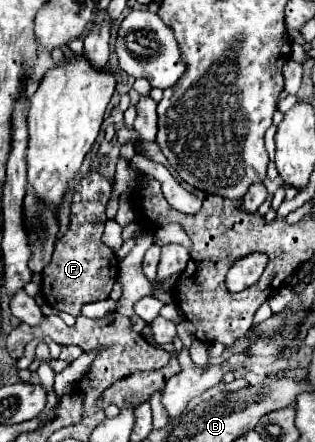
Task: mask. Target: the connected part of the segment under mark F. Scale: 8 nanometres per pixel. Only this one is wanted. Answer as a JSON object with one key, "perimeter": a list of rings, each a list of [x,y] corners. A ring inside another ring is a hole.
{"perimeter":[[[91,171],[75,187],[69,231],[55,243],[53,259],[45,267],[43,283],[41,283],[43,297],[57,311],[65,311],[77,317],[81,313],[81,305],[107,299],[113,283],[117,281],[119,259],[103,243],[103,229],[105,229],[105,219],[107,219],[105,205],[109,197],[111,197],[111,185],[99,171]]]}

